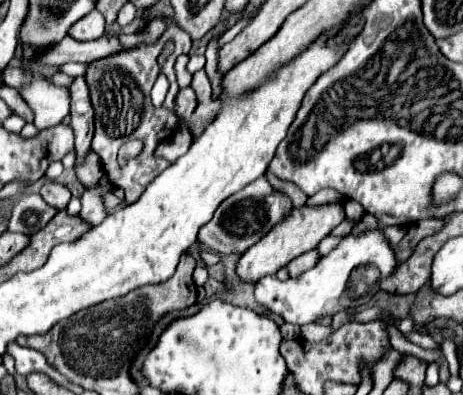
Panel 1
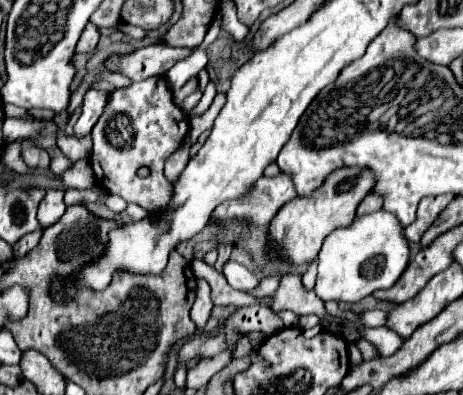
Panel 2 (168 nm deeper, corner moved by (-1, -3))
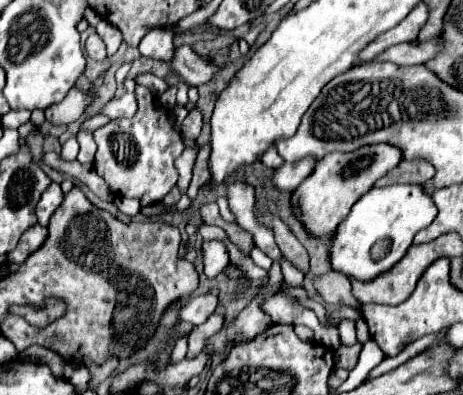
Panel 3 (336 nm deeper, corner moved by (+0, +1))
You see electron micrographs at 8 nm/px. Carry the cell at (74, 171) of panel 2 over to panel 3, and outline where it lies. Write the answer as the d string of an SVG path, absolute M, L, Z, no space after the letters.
M70 138L68 142L62 144L62 158L64 160L76 160L76 156L78 156L78 140Z

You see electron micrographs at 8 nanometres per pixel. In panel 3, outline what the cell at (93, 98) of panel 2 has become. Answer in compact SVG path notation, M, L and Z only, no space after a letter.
M124 94L120 98L110 98L100 114L108 116L108 118L122 118L122 116L132 116L136 112L136 98L134 94Z

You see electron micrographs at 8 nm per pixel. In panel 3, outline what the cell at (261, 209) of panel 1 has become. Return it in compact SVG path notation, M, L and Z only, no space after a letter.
M304 158L300 162L284 162L280 168L274 170L272 174L272 182L280 192L292 192L300 186L300 182L310 176L314 170L314 160L312 158Z

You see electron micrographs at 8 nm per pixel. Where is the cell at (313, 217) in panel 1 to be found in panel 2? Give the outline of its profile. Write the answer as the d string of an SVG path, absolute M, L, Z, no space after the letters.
M337 168L333 170L321 188L311 192L309 196L295 196L277 212L277 216L271 220L269 232L271 232L271 246L275 246L277 256L285 258L295 264L313 262L323 246L323 240L337 228L349 226L355 218L355 210L359 202L371 192L375 186L375 174L369 168Z

